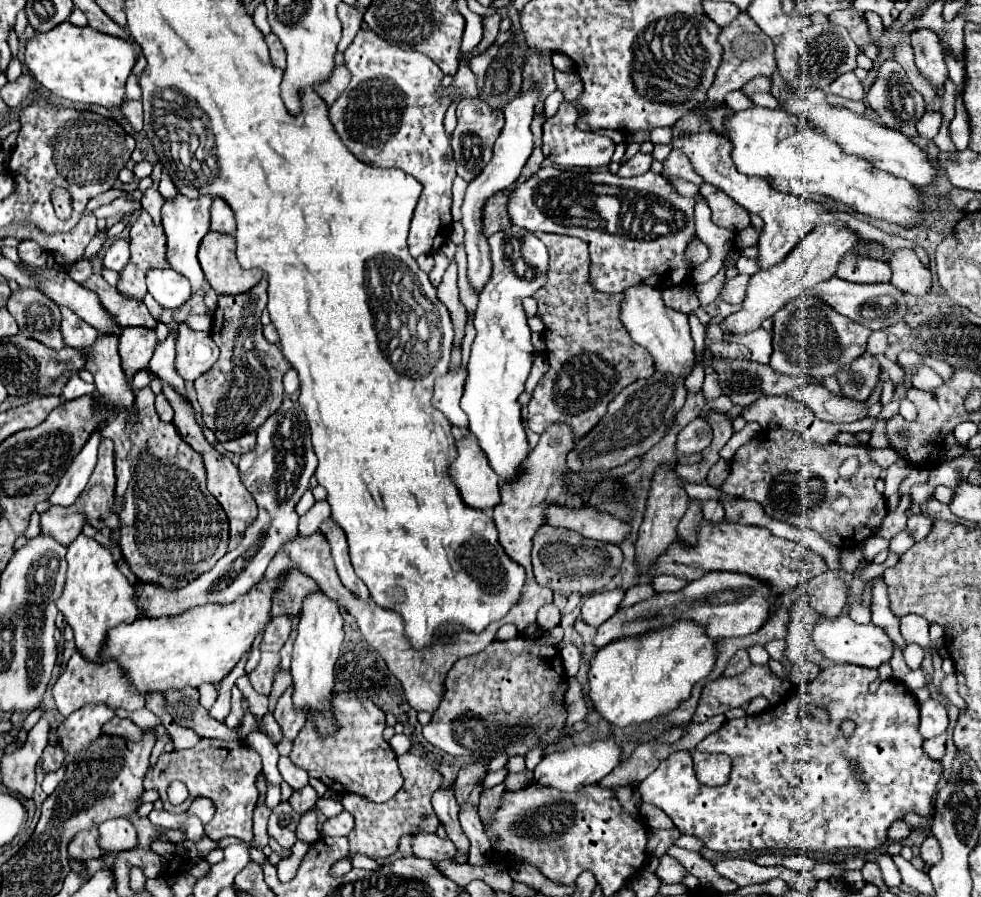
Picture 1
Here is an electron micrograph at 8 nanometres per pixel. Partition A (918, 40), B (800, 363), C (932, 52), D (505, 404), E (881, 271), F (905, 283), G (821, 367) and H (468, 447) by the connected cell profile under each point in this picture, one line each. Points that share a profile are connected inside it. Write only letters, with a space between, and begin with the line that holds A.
A C
B G
D
E
F
H

